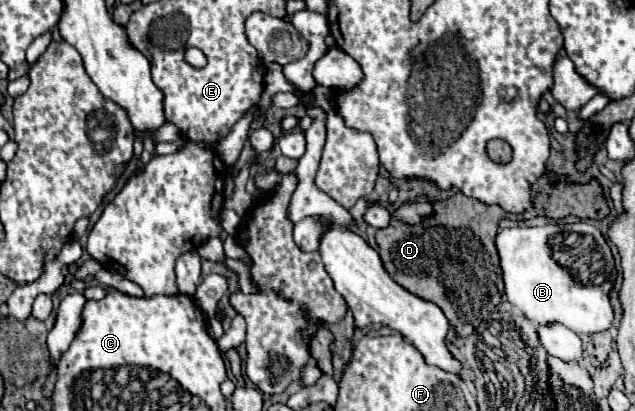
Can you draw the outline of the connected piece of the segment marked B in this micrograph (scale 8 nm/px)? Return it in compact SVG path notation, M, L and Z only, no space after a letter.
M562 223L562 225L542 225L542 227L512 227L500 229L496 237L496 247L500 253L502 277L506 285L508 301L520 309L536 325L562 323L578 335L592 335L610 329L614 321L614 307L610 303L610 291L616 283L616 265L612 251L602 237L600 229L588 223Z

